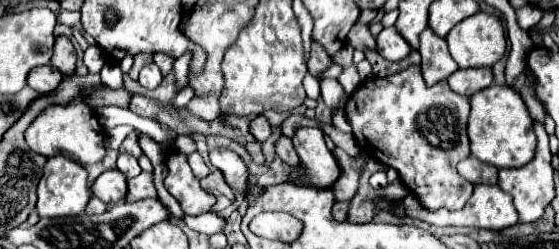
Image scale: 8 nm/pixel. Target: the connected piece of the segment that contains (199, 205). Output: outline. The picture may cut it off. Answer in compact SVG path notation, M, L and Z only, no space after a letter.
M170 154L166 158L168 164L168 176L164 180L166 190L180 202L184 214L188 216L198 216L204 212L210 212L212 206L216 204L214 194L206 192L198 178L192 174L186 156L182 154Z

